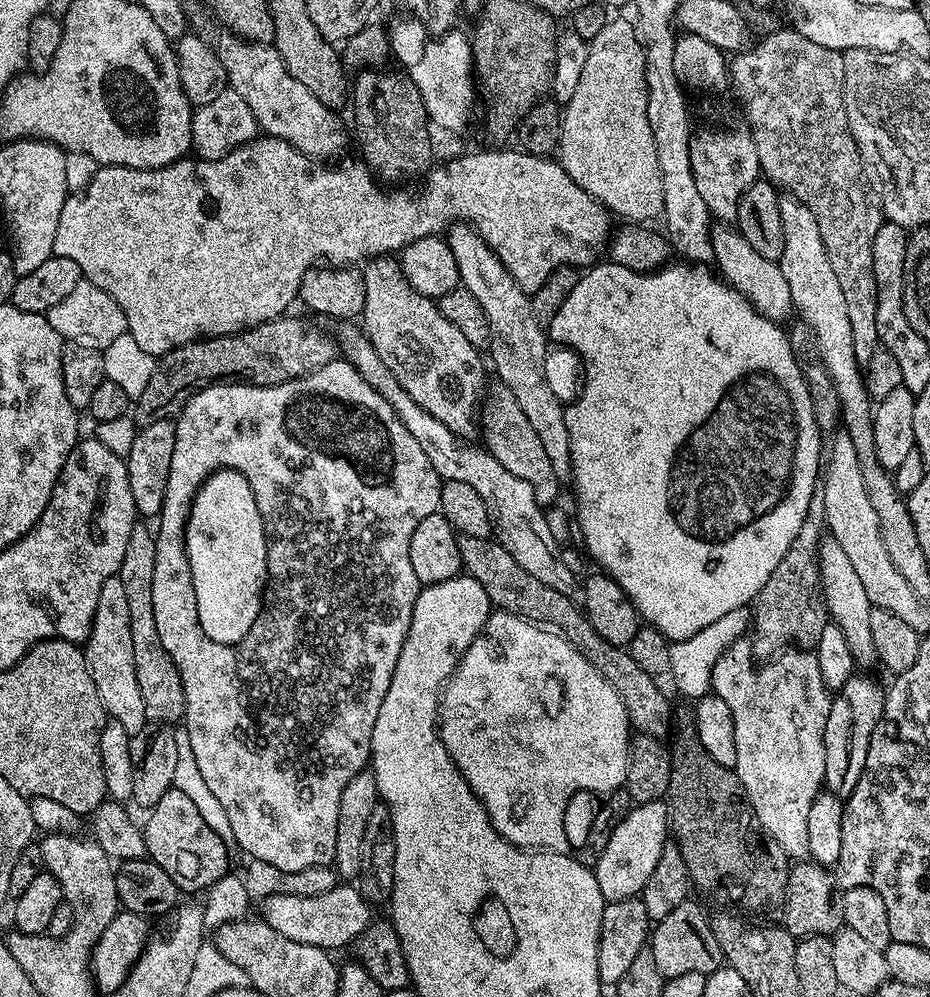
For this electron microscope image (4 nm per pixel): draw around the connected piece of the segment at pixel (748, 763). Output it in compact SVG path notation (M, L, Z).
M741 638L731 644L712 668L711 691L722 698L722 702L730 706L730 714L734 714L734 747L738 750L734 770L746 790L758 822L778 842L778 846L782 846L789 858L804 862L809 859L810 850L810 841L806 834L810 806L814 806L814 798L825 787L824 731L832 696L826 682L822 682L822 670L818 666L815 651L792 646L771 657L761 668L755 668L752 659L754 653L747 639Z

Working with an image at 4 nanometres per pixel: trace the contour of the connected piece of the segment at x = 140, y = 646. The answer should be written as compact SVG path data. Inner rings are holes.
M137 522L134 527L130 530L130 538L126 542L126 558L122 558L122 566L119 570L120 581L124 587L126 593L126 603L130 610L130 639L134 642L134 674L138 674L138 690L142 690L142 702L146 702L146 714L148 715L149 721L155 722L160 726L172 726L176 723L183 721L184 719L184 707L186 706L186 694L184 693L184 687L182 686L182 678L180 677L180 671L174 666L174 662L170 658L170 654L166 654L166 650L162 646L162 642L158 638L158 625L154 622L154 558L156 557L156 534L155 531L150 527L147 528L147 523Z

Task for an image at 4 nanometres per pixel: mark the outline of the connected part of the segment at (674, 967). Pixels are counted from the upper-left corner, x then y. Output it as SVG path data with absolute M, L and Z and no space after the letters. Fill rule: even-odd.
M689 898L682 906L674 906L666 918L655 921L650 932L650 947L654 954L654 966L666 978L678 978L678 974L702 974L716 972L726 957L712 929L712 921L703 903Z

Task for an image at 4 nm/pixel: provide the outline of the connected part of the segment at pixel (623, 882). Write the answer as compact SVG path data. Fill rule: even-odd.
M651 800L633 806L626 818L614 826L614 834L610 834L610 842L606 842L606 850L602 850L594 866L598 890L602 890L605 901L640 896L650 874L654 874L654 866L658 866L658 858L662 858L662 850L669 840L670 809L667 803Z

